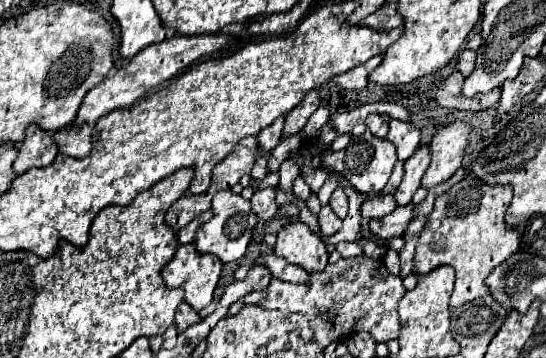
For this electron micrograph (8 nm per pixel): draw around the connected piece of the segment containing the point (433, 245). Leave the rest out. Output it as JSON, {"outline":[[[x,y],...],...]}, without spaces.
{"outline":[[[465,178],[441,198],[437,198],[435,210],[431,212],[419,238],[413,272],[427,274],[441,264],[453,266],[457,278],[449,302],[451,308],[463,306],[465,302],[483,296],[489,290],[483,284],[485,278],[495,270],[495,266],[517,252],[519,234],[503,220],[505,210],[511,204],[511,196],[511,186],[489,186],[479,178]]]}

